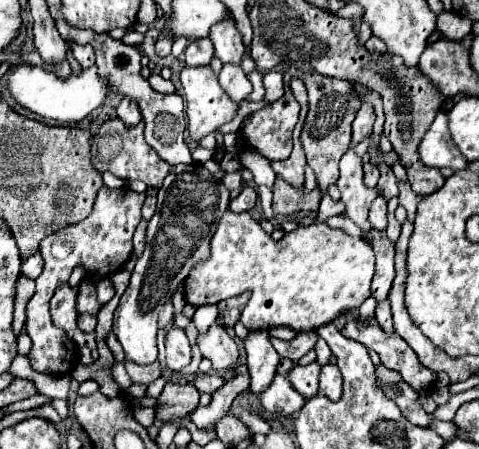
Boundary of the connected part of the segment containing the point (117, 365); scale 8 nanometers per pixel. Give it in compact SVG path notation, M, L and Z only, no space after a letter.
M114 361L112 367L110 367L110 373L112 373L114 381L116 381L122 389L126 389L126 387L130 385L130 377L128 377L128 373L126 373L126 369L124 369L124 363Z

